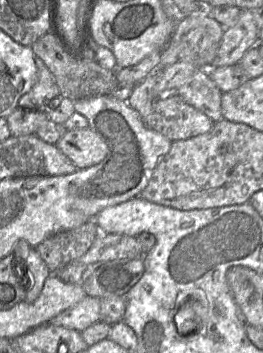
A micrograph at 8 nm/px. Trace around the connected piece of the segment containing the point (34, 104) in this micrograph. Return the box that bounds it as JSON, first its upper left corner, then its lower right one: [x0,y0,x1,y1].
[18,57,59,113]

